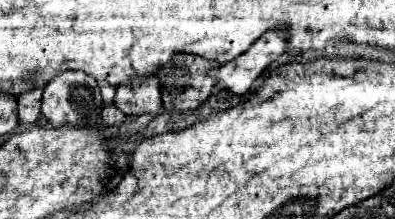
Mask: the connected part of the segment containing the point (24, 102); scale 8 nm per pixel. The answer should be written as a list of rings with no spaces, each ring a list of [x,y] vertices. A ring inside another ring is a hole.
[[[30,89],[28,93],[22,93],[18,97],[18,119],[20,123],[34,123],[42,111],[40,111],[40,101],[42,101],[44,89]]]

